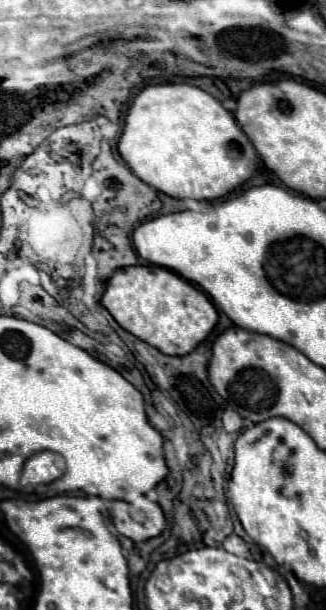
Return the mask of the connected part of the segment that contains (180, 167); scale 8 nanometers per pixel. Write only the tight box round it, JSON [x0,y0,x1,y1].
[118,84,260,200]

